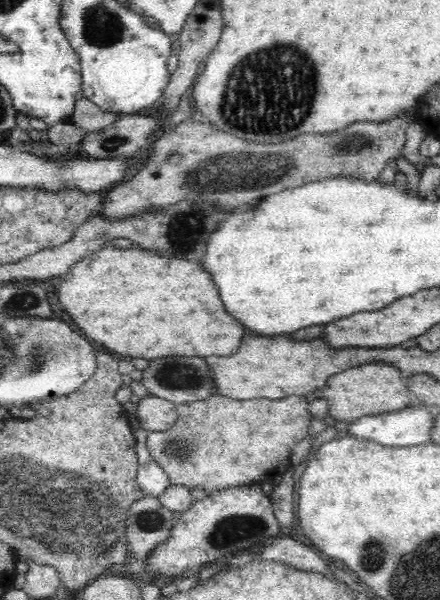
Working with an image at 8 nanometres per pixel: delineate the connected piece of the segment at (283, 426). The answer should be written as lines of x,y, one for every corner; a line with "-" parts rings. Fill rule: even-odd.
215,393
207,399
176,404
178,418
175,424
166,431
149,432
146,445
153,460
169,476
170,483
189,490
197,487
209,493
229,487
272,481
288,471
292,466
291,451
310,435
313,417
309,405
304,396
298,395
288,395
281,399
231,399

